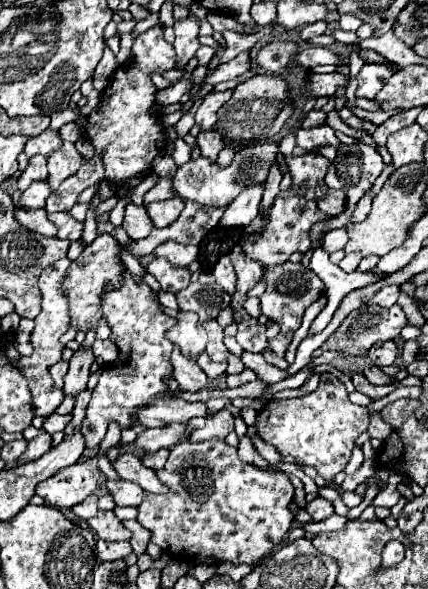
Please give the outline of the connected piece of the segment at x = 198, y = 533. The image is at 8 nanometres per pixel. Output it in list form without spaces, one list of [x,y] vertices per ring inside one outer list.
[[[187,439],[171,447],[171,455],[163,469],[157,471],[159,479],[171,489],[165,495],[147,493],[145,501],[137,507],[137,521],[145,525],[153,535],[151,541],[157,543],[165,553],[186,561],[189,565],[205,563],[216,565],[223,561],[231,563],[255,563],[271,549],[275,549],[287,535],[293,515],[289,503],[293,497],[291,481],[277,473],[271,475],[259,467],[243,463],[237,457],[237,449],[225,445],[223,441],[211,439],[201,443],[189,443]]]

